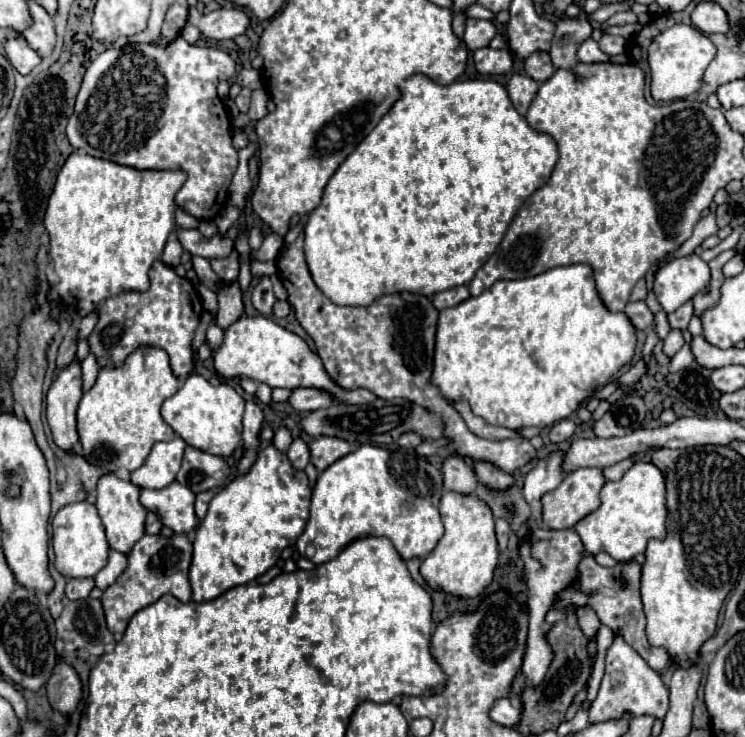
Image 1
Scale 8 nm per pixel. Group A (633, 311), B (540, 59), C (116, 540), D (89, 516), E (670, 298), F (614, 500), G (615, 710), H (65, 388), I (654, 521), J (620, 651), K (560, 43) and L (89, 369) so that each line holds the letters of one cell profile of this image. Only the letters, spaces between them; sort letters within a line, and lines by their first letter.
A
B
C
D
E
F I
G J
H
K
L

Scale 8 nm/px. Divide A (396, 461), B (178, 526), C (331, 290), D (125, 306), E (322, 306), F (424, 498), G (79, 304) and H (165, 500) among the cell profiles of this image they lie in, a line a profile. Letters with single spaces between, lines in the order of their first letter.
A F
B H
C
D
E
G

